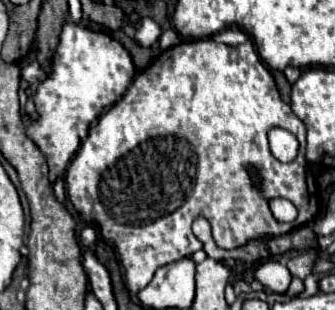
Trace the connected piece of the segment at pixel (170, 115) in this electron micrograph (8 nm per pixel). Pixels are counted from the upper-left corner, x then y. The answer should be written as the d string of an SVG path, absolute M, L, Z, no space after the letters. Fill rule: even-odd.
M198 39L198 41L182 41L174 47L170 47L166 53L162 53L152 65L148 65L148 71L144 69L130 85L130 89L126 91L126 95L120 99L120 103L116 103L108 113L104 113L96 127L90 127L90 133L88 133L88 139L82 143L82 147L78 149L78 153L74 155L74 159L70 161L68 169L66 169L66 187L68 187L68 197L74 205L74 209L82 215L82 219L86 223L96 223L100 227L100 233L106 241L114 243L114 247L118 249L120 257L122 257L122 265L124 265L124 275L126 275L126 283L128 283L128 289L132 293L138 293L140 289L144 289L158 267L162 265L168 265L168 263L174 263L182 257L190 257L194 251L202 249L202 243L194 237L192 233L192 221L196 217L206 217L210 221L214 229L214 235L216 235L216 245L222 247L222 249L236 249L236 247L242 247L246 245L248 241L260 237L260 235L284 235L284 233L290 233L292 229L298 229L300 225L306 225L310 223L314 217L316 217L316 211L318 211L318 205L314 199L310 199L310 191L308 191L308 185L317 185L316 178L314 177L309 164L304 159L304 147L306 147L306 129L304 129L304 123L292 113L290 105L286 105L278 93L278 87L270 75L270 71L260 63L260 57L252 45L252 41L248 39L246 43L238 45L238 47L226 47L226 45L218 45L214 39ZM272 127L284 127L288 131L292 131L298 141L300 141L300 151L298 151L298 157L296 161L292 163L280 163L278 159L274 159L274 155L270 153L270 147L268 147L268 131ZM252 163L256 165L262 173L264 173L264 193L260 193L256 187L252 187L250 183L250 175L246 173L246 165ZM274 197L286 197L290 199L296 209L298 209L298 217L292 221L292 223L280 223L274 219L270 207L268 207L268 201L274 199Z

